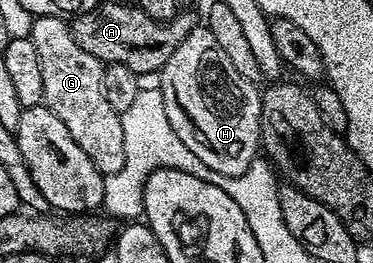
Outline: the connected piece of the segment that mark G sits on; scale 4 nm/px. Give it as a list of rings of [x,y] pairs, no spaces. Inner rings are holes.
[[[37,16],[32,21],[34,50],[38,53],[38,63],[42,66],[42,90],[44,104],[70,130],[70,138],[82,146],[86,158],[103,176],[117,174],[125,165],[125,139],[122,132],[121,113],[106,102],[102,90],[104,65],[94,54],[82,50],[74,42],[69,21],[63,16]]]

